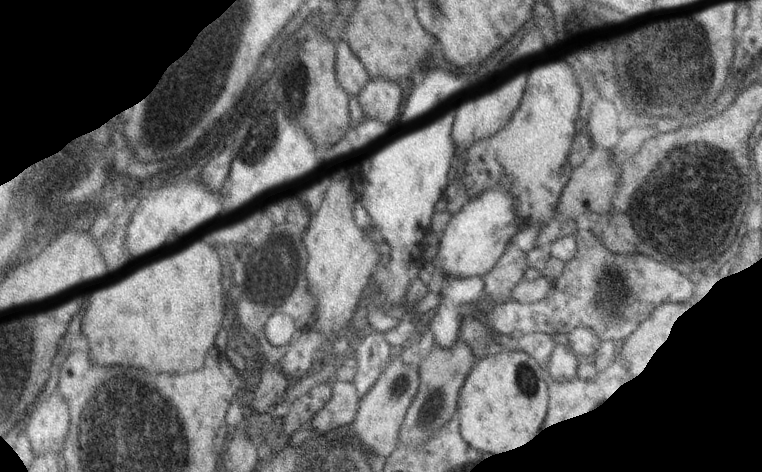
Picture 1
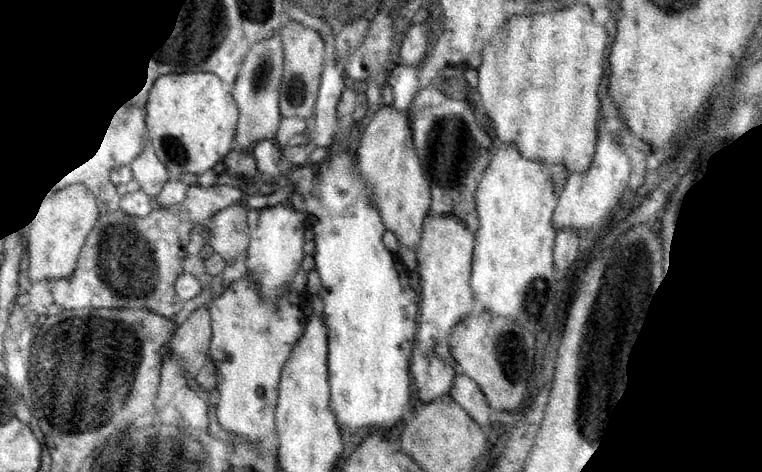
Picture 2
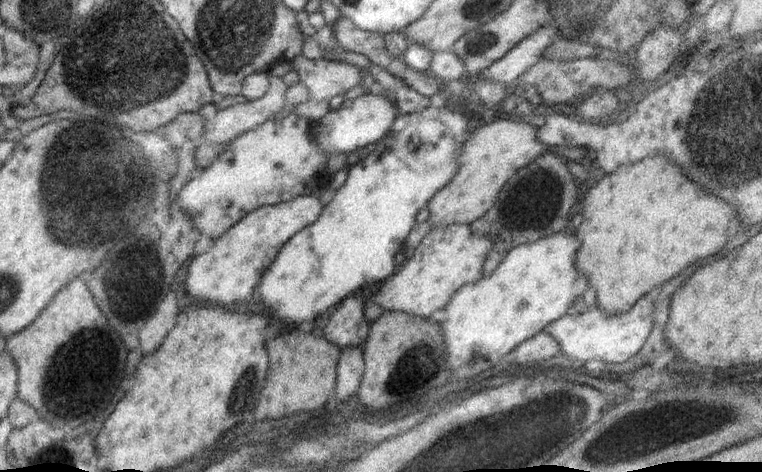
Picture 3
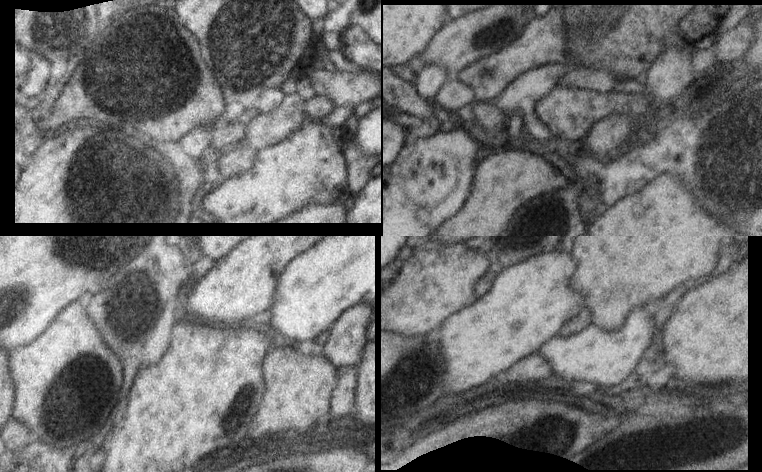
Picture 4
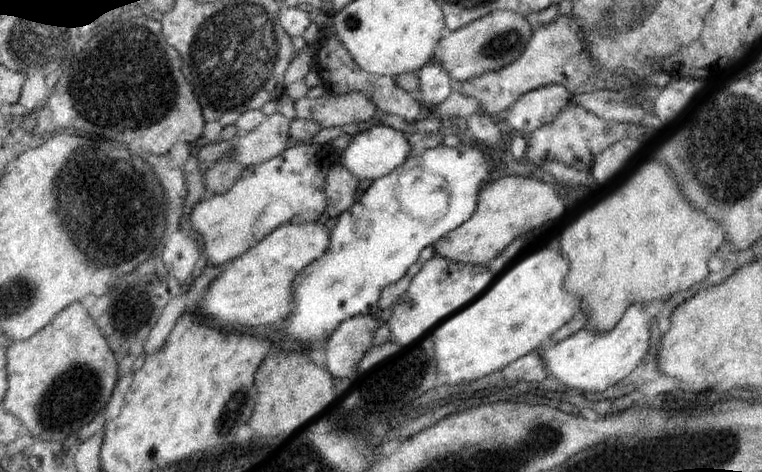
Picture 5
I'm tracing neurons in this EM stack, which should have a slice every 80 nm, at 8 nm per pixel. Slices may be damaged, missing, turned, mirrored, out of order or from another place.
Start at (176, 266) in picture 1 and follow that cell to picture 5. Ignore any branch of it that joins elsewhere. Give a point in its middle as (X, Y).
(640, 237)

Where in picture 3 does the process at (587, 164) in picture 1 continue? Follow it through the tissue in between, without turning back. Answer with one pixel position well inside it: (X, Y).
(229, 124)

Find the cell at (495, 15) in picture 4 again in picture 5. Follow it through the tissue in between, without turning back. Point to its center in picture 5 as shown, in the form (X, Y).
(499, 37)

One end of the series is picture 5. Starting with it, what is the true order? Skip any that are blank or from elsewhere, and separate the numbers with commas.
5, 4, 3, 2, 1

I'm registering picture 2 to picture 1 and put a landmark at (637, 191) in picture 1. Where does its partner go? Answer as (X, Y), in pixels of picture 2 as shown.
(137, 367)

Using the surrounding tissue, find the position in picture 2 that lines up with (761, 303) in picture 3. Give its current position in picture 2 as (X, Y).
(676, 30)

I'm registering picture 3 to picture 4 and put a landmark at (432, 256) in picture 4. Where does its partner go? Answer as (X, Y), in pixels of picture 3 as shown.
(448, 231)

